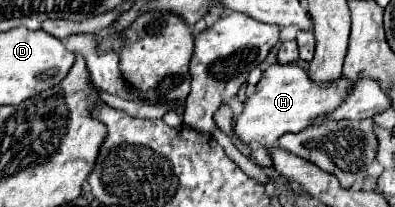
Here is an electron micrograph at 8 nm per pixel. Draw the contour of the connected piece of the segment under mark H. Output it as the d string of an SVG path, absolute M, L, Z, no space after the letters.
M271 64L257 82L255 94L245 98L243 112L233 118L233 134L243 144L257 142L261 146L273 148L283 134L305 130L307 126L311 126L311 118L327 114L327 110L335 110L335 106L343 102L347 90L353 84L355 82L341 76L331 86L319 86L317 82L311 82L311 78L307 78L307 72L297 64Z

